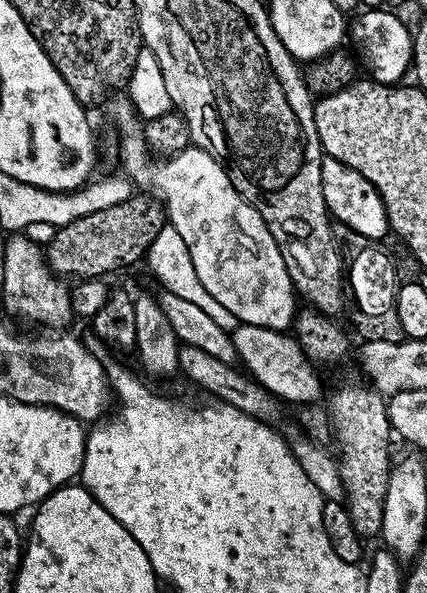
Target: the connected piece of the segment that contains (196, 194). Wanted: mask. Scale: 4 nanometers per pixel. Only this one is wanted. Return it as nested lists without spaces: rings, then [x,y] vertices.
[[[116,97],[111,99],[112,118],[120,129],[123,173],[137,187],[140,185],[141,191],[163,203],[167,221],[186,240],[202,288],[222,308],[234,312],[237,323],[287,331],[296,321],[298,295],[292,284],[292,271],[262,216],[234,188],[222,163],[205,150],[189,144],[185,150],[154,160],[144,139],[140,115],[127,97]]]

